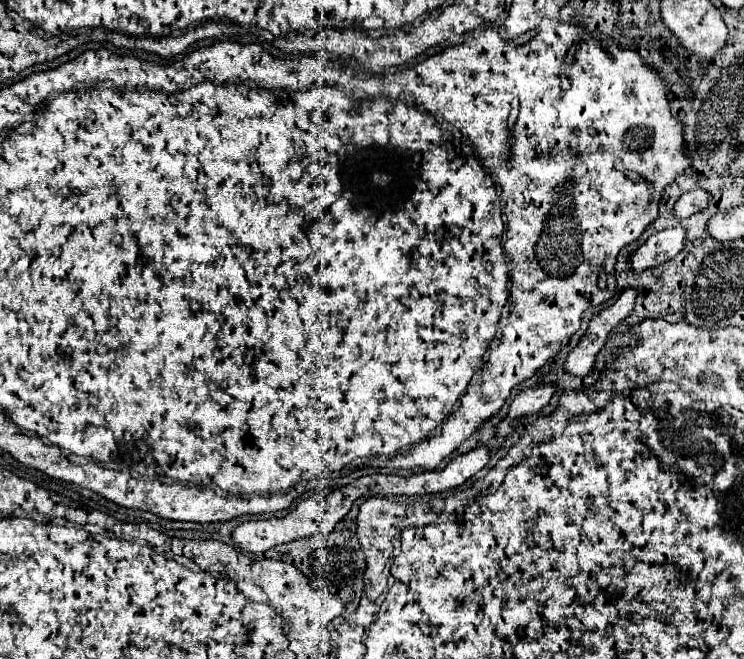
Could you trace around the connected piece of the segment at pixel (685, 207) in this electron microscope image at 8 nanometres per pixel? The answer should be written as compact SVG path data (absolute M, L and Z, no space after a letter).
M707 190L687 192L687 194L683 194L683 196L677 200L673 214L675 214L679 220L689 218L691 214L695 214L695 212L699 212L699 210L705 210L705 208L709 206L711 198L713 198L713 196L711 196Z

